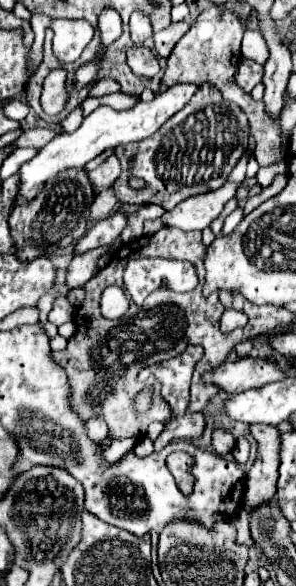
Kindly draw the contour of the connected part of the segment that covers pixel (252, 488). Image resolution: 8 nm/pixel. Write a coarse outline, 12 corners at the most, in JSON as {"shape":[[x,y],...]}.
{"shape":[[250,425],[258,457],[248,471],[244,511],[272,503],[278,479],[276,426]]}

